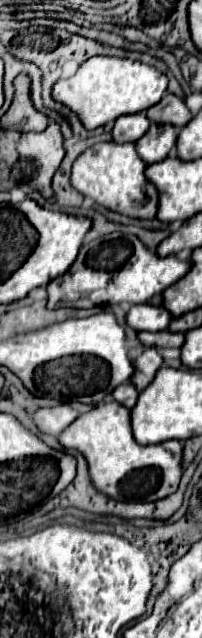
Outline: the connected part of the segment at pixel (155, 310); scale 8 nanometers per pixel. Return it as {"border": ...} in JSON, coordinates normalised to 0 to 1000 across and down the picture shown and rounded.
{"border":[[[683,476],[634,486],[624,495],[634,511],[673,517],[733,517],[733,520],[792,520],[822,517],[851,505],[851,492],[812,480],[752,480],[752,476]]]}

